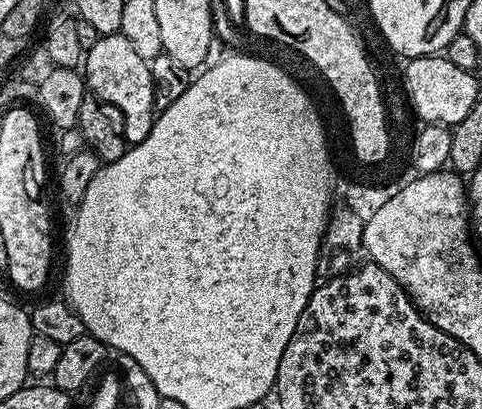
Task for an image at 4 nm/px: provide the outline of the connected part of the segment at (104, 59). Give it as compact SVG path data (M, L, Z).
M118 33L103 34L90 47L82 58L82 76L87 92L108 105L122 111L124 134L129 146L142 143L150 135L154 120L154 86L152 86L152 67L149 62L136 54L134 47Z

